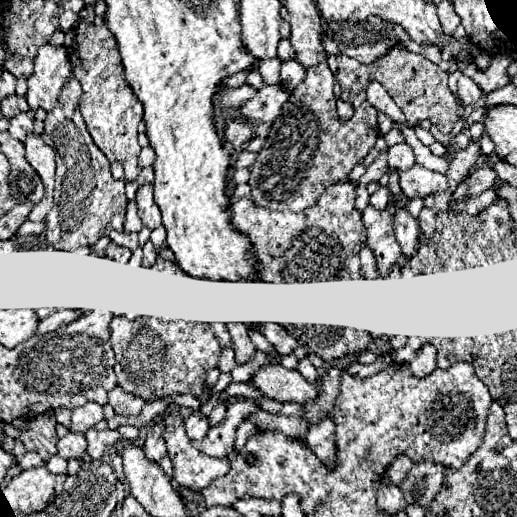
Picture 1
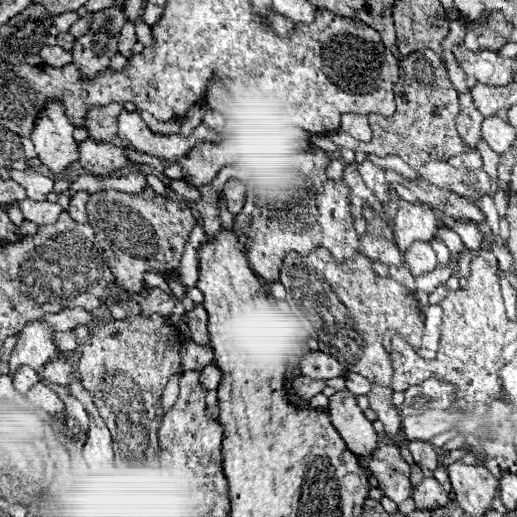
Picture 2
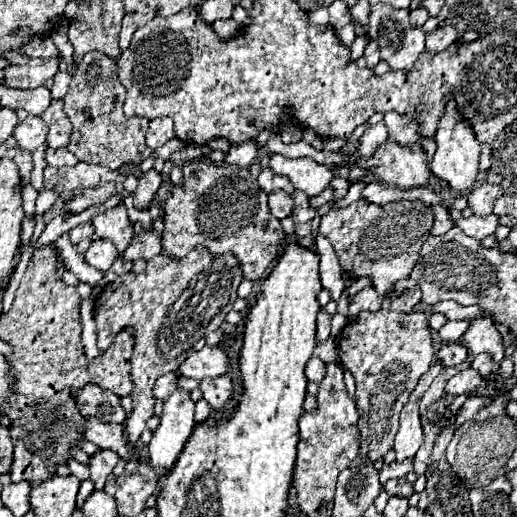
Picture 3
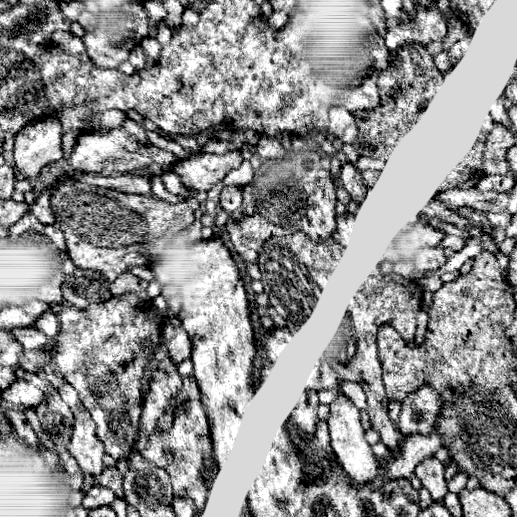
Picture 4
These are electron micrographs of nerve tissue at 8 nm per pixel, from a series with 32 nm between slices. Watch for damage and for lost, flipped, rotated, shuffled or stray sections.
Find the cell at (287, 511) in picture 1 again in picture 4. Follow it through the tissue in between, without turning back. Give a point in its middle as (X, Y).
(150, 47)

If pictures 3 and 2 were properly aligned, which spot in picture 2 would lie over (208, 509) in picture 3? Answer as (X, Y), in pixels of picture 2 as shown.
(312, 494)

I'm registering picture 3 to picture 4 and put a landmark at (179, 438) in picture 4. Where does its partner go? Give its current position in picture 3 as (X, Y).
(327, 442)

